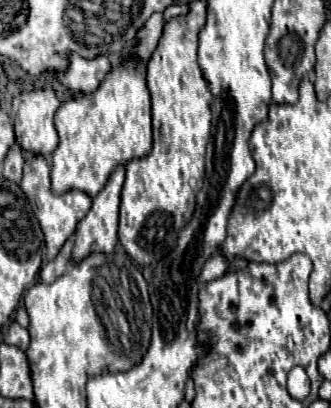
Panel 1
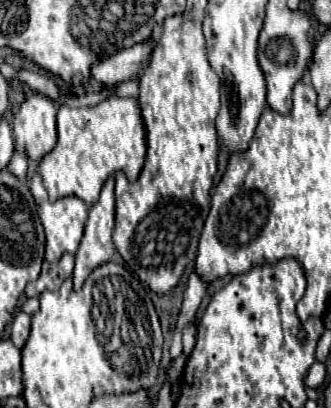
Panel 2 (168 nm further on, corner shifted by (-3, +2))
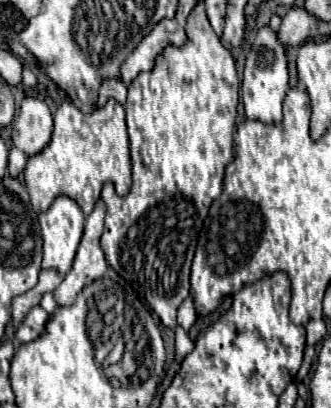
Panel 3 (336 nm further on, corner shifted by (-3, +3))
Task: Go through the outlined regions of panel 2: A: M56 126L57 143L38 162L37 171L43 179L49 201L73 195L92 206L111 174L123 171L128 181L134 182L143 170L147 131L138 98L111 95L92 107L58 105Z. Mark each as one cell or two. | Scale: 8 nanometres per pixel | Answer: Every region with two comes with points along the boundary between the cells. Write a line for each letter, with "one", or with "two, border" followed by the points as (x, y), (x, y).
A: one

